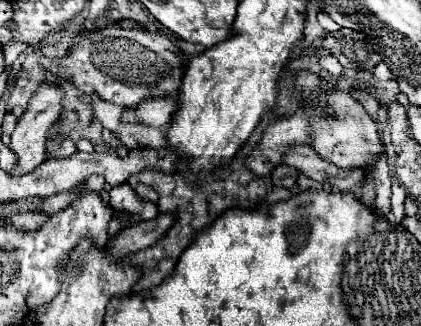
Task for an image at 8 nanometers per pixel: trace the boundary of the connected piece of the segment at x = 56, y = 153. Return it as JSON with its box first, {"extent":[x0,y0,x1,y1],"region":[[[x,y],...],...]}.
{"extent":[47,140,77,158],"region":[[[63,140],[55,150],[47,150],[47,158],[71,158],[77,152],[77,146],[73,140]]]}

